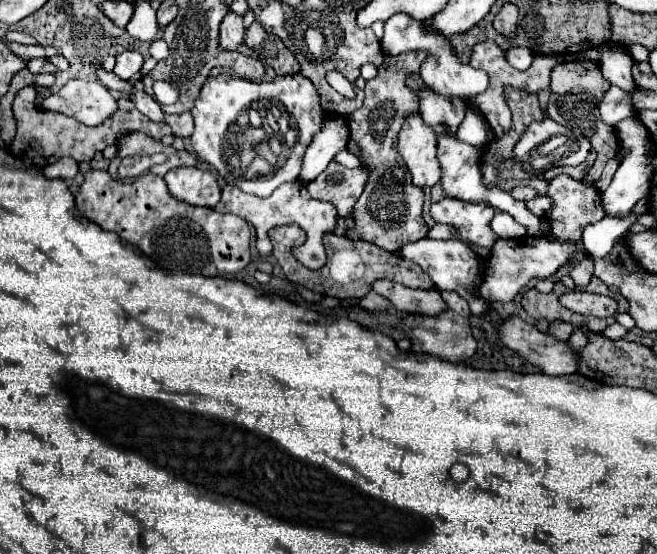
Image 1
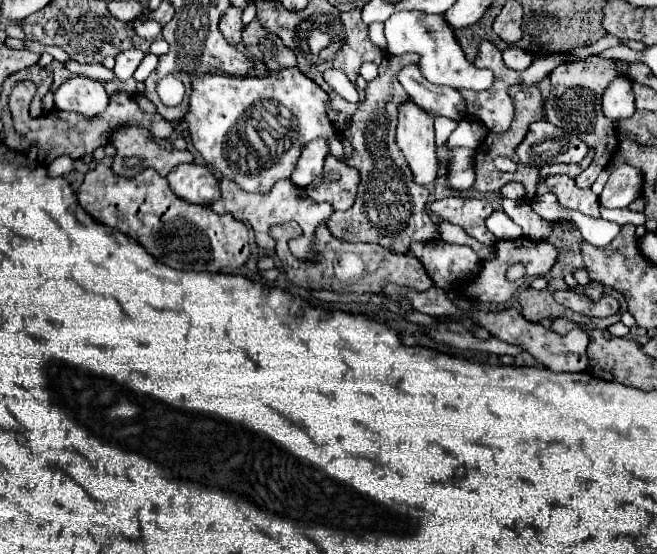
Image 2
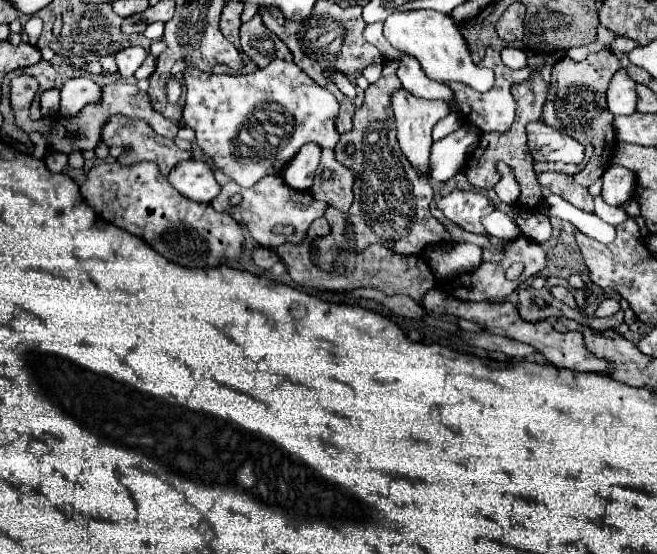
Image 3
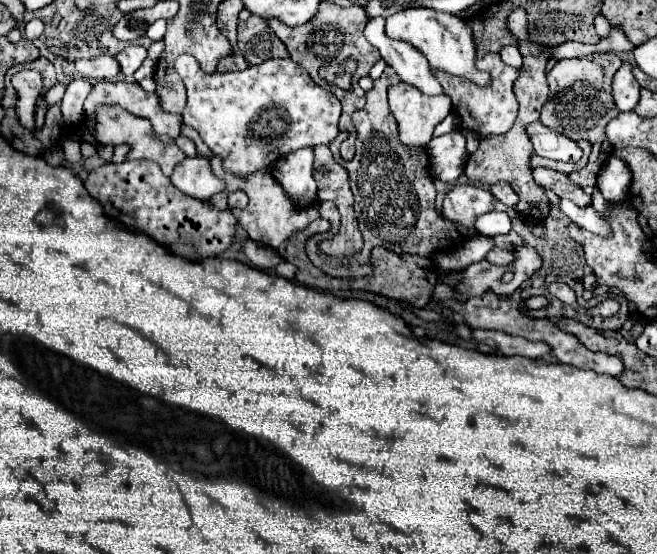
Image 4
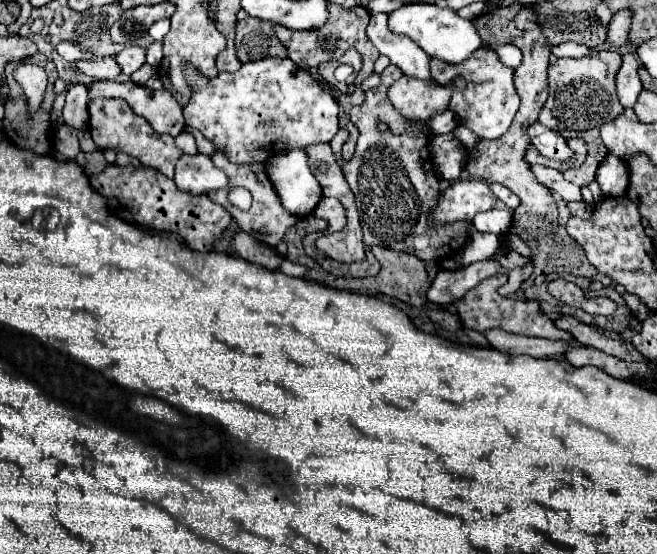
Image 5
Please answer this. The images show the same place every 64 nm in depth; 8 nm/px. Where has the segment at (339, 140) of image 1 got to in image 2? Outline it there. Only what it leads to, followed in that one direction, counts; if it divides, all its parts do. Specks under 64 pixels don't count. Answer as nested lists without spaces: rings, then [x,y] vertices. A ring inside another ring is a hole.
[[[316,138],[312,142],[308,142],[302,150],[302,156],[298,160],[298,166],[296,166],[296,172],[292,174],[292,180],[294,184],[300,184],[300,186],[308,186],[316,174],[322,172],[322,166],[324,166],[324,158],[330,154],[330,148],[328,148],[328,142],[324,138]]]

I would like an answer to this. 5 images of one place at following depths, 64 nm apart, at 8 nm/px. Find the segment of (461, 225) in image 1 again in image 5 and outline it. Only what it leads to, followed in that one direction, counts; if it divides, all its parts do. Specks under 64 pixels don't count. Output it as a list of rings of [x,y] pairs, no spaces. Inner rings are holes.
[[[464,180],[452,184],[440,198],[438,206],[432,210],[430,218],[436,224],[452,222],[472,222],[478,212],[492,210],[496,196],[490,186],[482,180]]]

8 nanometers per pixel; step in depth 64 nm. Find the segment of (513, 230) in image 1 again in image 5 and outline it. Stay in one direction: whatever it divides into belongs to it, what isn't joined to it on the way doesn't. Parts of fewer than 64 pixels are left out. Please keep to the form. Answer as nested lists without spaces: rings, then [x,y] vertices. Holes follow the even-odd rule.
[[[494,208],[484,214],[478,214],[472,224],[478,232],[492,232],[496,236],[502,236],[512,226],[512,212],[508,208],[502,208],[502,210]]]

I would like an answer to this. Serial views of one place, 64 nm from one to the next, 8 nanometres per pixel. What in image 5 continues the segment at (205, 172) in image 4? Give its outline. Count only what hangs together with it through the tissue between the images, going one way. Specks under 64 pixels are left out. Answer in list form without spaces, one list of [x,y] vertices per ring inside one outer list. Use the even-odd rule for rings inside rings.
[[[184,154],[176,164],[174,182],[180,190],[194,196],[202,196],[228,186],[228,178],[218,168],[214,168],[212,158],[204,154]]]

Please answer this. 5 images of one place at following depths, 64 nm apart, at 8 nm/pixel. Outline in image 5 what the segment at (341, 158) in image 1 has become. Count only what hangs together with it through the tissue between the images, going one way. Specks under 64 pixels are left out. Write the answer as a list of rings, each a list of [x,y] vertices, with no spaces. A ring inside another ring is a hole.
[[[290,58],[248,62],[238,72],[220,72],[216,78],[206,78],[192,64],[184,64],[184,78],[192,90],[184,106],[186,126],[198,128],[232,164],[264,164],[276,154],[330,142],[340,130],[336,98]]]

